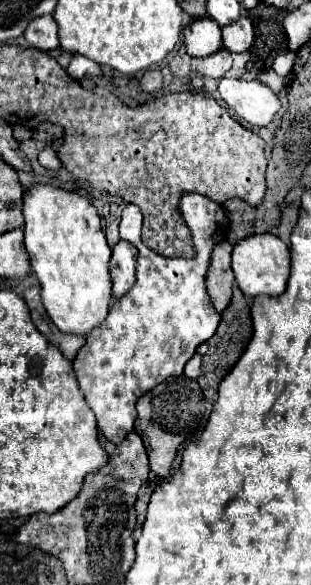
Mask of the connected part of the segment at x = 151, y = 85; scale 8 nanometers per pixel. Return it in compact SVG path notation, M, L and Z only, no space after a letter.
M147 70L141 78L141 88L147 90L147 92L157 92L163 84L163 76L161 76L161 70Z

